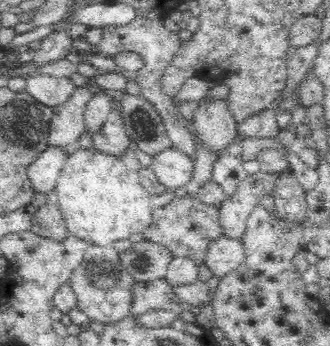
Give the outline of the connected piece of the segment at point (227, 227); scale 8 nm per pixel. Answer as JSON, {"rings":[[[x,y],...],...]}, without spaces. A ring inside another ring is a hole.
{"rings":[[[261,172],[249,175],[247,179],[244,179],[243,185],[238,187],[236,193],[232,194],[230,199],[225,199],[219,208],[218,215],[220,228],[222,228],[222,236],[224,236],[224,238],[236,241],[242,240],[248,215],[252,213],[260,201],[263,201],[265,195],[272,194],[274,181],[276,181],[276,175],[270,176]]]}

